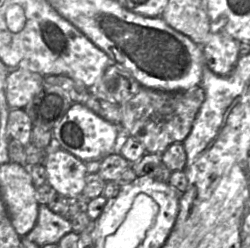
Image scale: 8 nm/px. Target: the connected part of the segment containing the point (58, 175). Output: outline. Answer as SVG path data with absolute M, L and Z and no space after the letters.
M53 145L46 152L43 165L47 173L47 183L68 199L74 199L83 193L87 175L86 164Z

